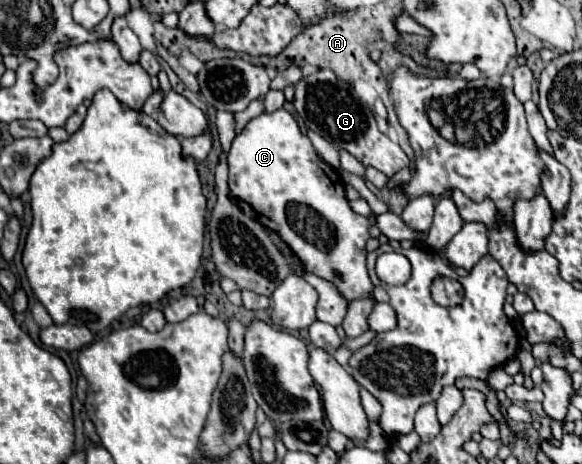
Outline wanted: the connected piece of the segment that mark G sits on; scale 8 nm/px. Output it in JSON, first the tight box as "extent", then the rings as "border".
{"extent":[292,71,410,177],"border":[[[318,71],[318,73],[312,73],[304,79],[300,79],[296,85],[292,103],[296,107],[296,113],[300,115],[300,121],[304,121],[304,125],[310,131],[320,133],[320,135],[324,135],[326,141],[334,143],[336,147],[346,149],[362,165],[374,167],[388,177],[392,177],[396,171],[408,167],[410,161],[408,161],[406,153],[402,151],[402,147],[378,131],[372,109],[368,105],[364,105],[362,101],[358,101],[352,95],[350,83],[338,79],[332,71]]]}

